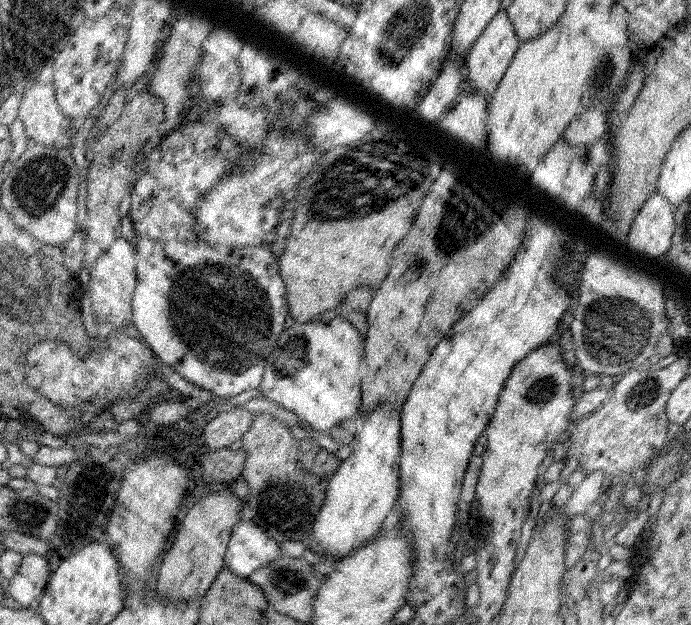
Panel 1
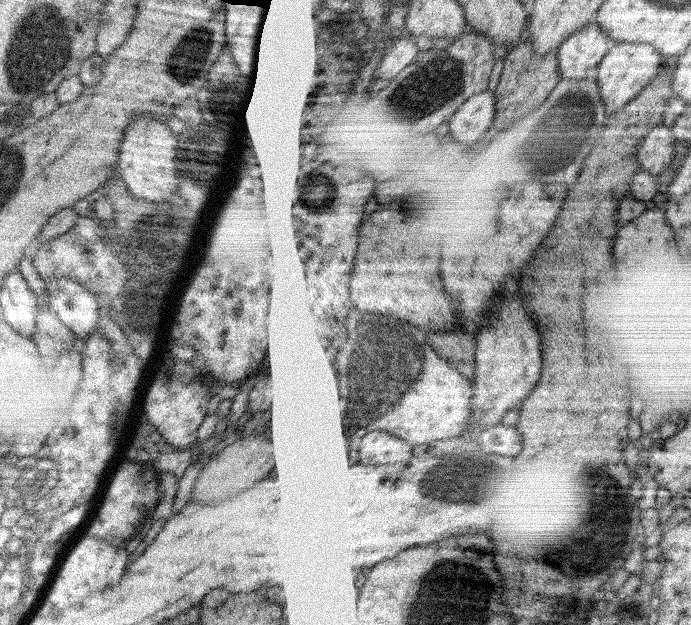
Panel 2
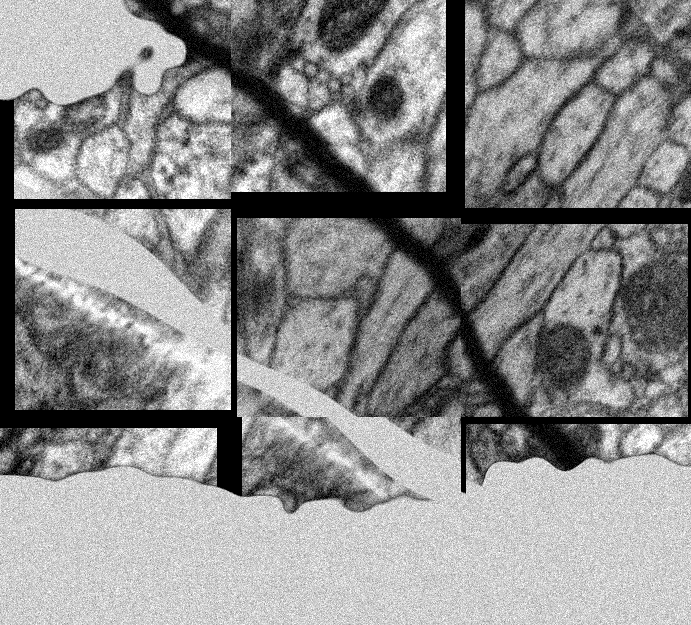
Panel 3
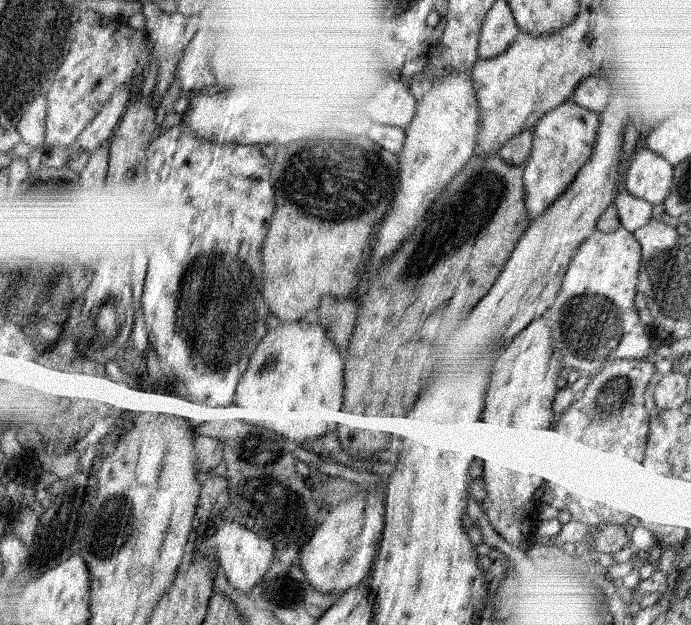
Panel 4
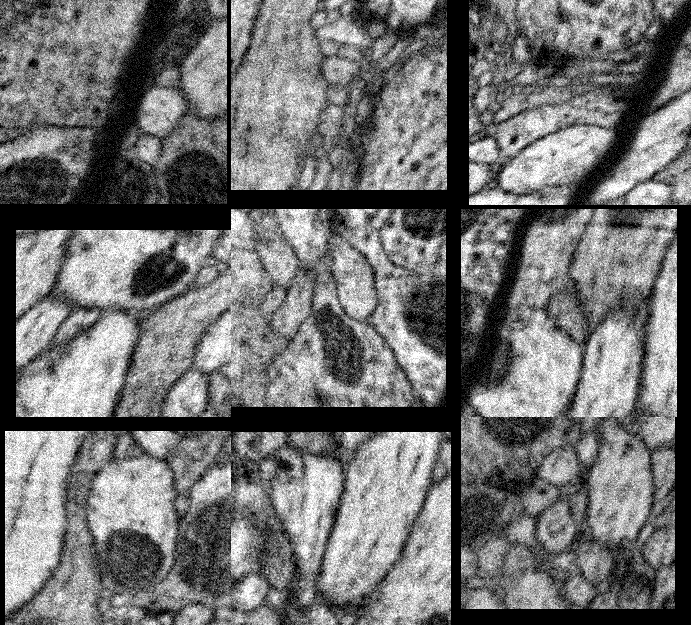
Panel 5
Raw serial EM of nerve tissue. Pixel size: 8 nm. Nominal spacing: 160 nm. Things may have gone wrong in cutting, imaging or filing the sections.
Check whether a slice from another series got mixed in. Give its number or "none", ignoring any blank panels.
none

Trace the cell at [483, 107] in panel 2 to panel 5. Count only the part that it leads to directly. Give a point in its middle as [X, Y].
[160, 110]

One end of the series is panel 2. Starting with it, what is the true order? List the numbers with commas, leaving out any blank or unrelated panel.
2, 5, 1, 4, 3

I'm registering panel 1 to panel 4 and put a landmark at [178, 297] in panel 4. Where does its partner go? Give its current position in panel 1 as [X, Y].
[179, 296]

